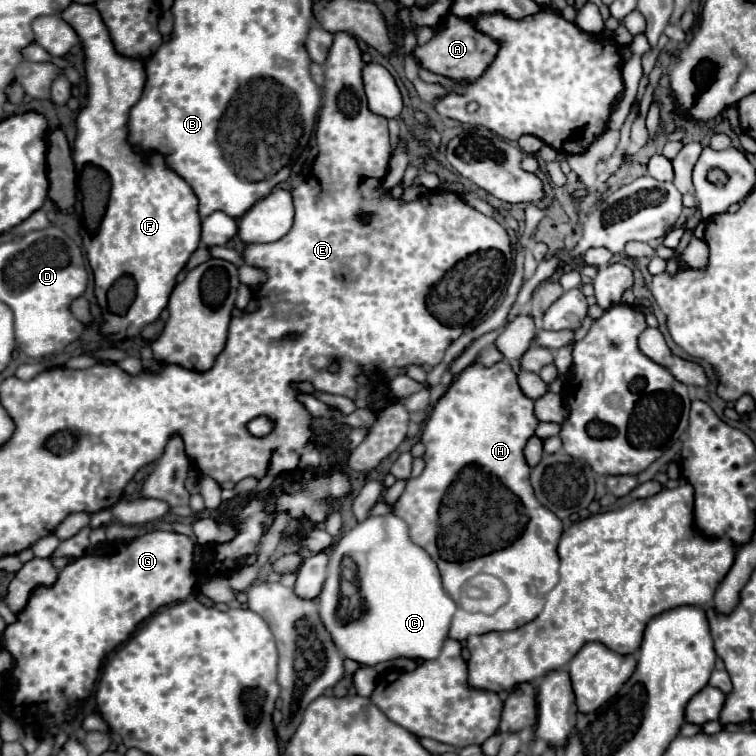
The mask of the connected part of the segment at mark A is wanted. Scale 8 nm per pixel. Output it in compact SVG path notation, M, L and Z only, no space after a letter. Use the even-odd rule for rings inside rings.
M455 14L447 16L447 26L437 32L425 46L415 48L415 56L427 70L457 82L475 82L479 76L485 74L487 66L491 66L497 52L499 42L477 30L475 22L471 22L469 18L459 18Z

